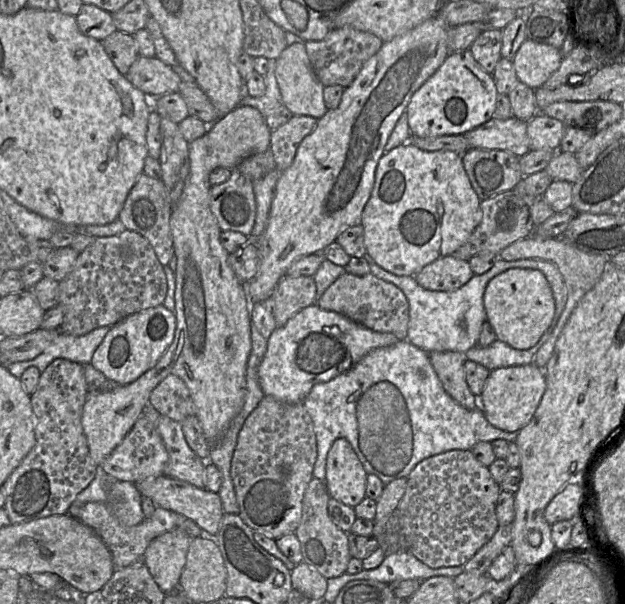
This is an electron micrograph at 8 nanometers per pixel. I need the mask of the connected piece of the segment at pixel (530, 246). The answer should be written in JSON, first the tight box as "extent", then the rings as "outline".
{"extent":[498,235,609,369],"outline":[[[530,235],[528,237],[513,242],[498,254],[499,258],[505,261],[515,261],[527,258],[537,258],[550,261],[557,266],[559,272],[561,273],[565,281],[566,303],[564,309],[552,334],[550,335],[548,340],[542,345],[542,347],[537,351],[533,361],[533,364],[536,365],[538,368],[544,369],[552,356],[555,344],[562,330],[564,329],[566,323],[568,322],[572,311],[579,303],[579,301],[582,299],[582,297],[589,290],[591,290],[594,287],[594,285],[598,282],[602,273],[607,267],[609,257],[601,254],[594,254],[583,251],[575,245],[573,245],[572,243],[566,241],[562,237],[543,238],[534,235]]]}

